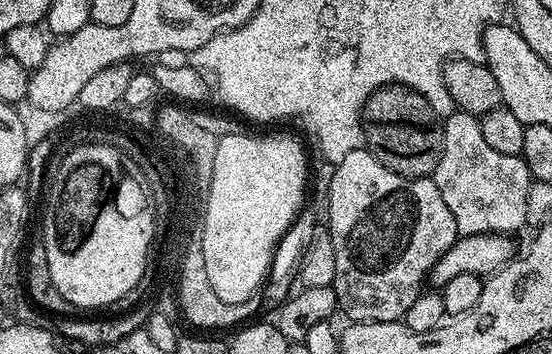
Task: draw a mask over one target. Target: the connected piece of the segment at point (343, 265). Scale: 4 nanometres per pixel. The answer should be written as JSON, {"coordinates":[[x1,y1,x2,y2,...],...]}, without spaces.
{"coordinates":[[365,147,351,151,336,162,334,169,337,170,329,181,327,224,335,248,336,278,332,287,338,310,343,311,347,317,345,319,353,323,400,322,413,306,411,327,416,333,435,331,446,324,447,314,440,292,429,291,433,293,418,299,434,263,457,242,459,236,455,219,451,211,447,211,447,203,443,203,443,195,435,187,432,178,408,178,392,173]]}

